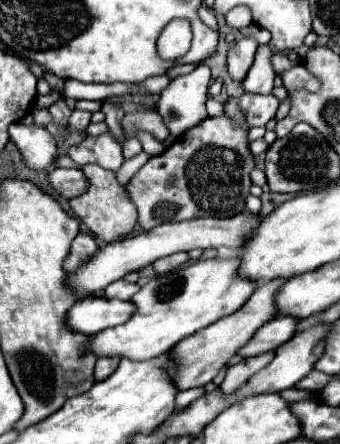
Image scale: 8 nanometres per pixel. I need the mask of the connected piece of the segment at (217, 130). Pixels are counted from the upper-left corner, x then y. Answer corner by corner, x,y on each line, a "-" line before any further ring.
238,99
224,103
226,113
236,117
242,127
236,129
226,117
206,117
200,125
178,137
168,151
148,159
126,185
126,191
138,207
138,223
150,231
162,221
186,221
196,217
230,217
242,213
246,197
250,195
250,171
254,157
250,153
246,135
246,121
240,111

